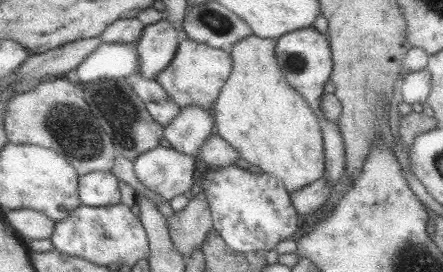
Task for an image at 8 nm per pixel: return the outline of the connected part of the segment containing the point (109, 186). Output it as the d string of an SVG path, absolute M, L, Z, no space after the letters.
M93 171L79 176L80 204L106 207L121 203L118 178L111 171Z

